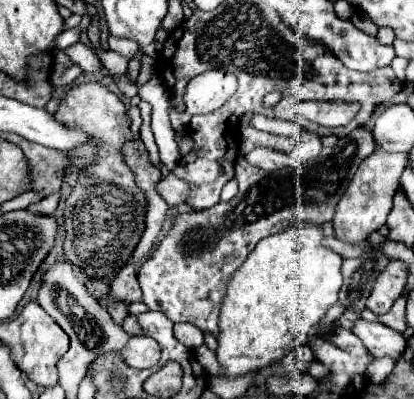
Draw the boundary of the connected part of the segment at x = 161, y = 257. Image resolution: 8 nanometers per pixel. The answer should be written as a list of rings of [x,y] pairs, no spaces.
[[[357,127],[347,137],[339,139],[333,149],[323,149],[315,161],[297,169],[279,169],[271,173],[257,169],[239,157],[235,161],[239,193],[227,203],[179,215],[169,235],[137,271],[143,303],[149,309],[163,311],[175,323],[185,321],[199,327],[203,333],[217,337],[219,311],[229,281],[241,263],[245,263],[253,245],[269,233],[293,225],[293,221],[331,221],[337,201],[353,179],[353,173],[373,149],[375,141],[371,131],[367,127]]]

